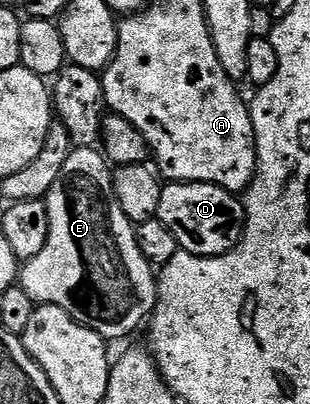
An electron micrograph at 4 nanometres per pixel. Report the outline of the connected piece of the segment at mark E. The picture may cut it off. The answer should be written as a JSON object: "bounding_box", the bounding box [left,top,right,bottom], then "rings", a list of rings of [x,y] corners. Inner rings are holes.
{"bounding_box":[20,146,158,342],"rings":[[[78,146],[68,154],[68,162],[64,162],[64,170],[60,170],[60,178],[56,178],[56,186],[45,196],[45,202],[48,206],[48,246],[40,250],[36,258],[25,261],[20,268],[20,286],[32,298],[35,305],[55,304],[60,306],[74,319],[84,326],[91,328],[96,334],[100,334],[103,340],[113,342],[121,336],[126,336],[129,332],[134,332],[138,327],[143,327],[144,321],[153,313],[154,305],[158,303],[158,282],[156,272],[152,265],[140,254],[140,246],[136,242],[136,228],[131,224],[130,219],[120,210],[120,202],[116,202],[114,193],[114,177],[112,175],[111,165],[108,163],[105,155],[94,146]]]}

